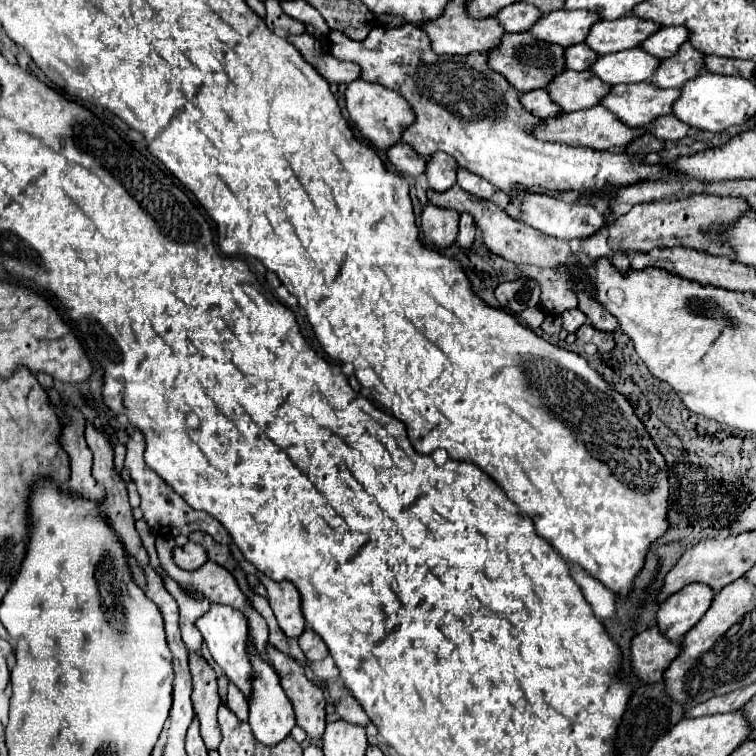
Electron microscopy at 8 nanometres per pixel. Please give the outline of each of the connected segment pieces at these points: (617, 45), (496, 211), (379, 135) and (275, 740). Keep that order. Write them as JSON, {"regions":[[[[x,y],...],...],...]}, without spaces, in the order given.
{"regions":[[[[624,16],[618,20],[600,20],[592,26],[586,44],[596,54],[612,54],[638,48],[648,36],[660,30],[660,24],[638,16]]],[[[458,184],[452,186],[446,192],[434,192],[428,188],[428,200],[434,206],[440,208],[452,208],[456,212],[470,212],[476,220],[476,226],[482,230],[484,236],[484,244],[498,256],[514,262],[514,264],[534,264],[540,268],[556,268],[560,264],[566,264],[568,270],[582,270],[584,266],[580,264],[578,256],[570,250],[570,246],[564,240],[554,240],[552,236],[546,236],[540,230],[534,230],[528,224],[520,224],[518,220],[510,218],[502,208],[498,208],[492,200],[482,200],[478,196],[470,196],[468,192],[464,192]]],[[[356,80],[350,82],[346,88],[346,108],[350,114],[352,124],[356,126],[356,130],[372,142],[374,148],[378,150],[388,150],[394,144],[398,144],[402,140],[402,132],[406,128],[410,128],[416,120],[416,114],[412,110],[412,106],[408,104],[408,100],[404,96],[400,96],[394,90],[388,90],[380,84],[372,84],[366,80]]],[[[250,644],[250,658],[254,660],[254,696],[250,696],[250,700],[248,700],[248,704],[250,704],[248,724],[250,724],[252,734],[256,736],[258,742],[262,742],[264,746],[276,746],[286,736],[290,736],[292,728],[296,726],[294,710],[292,710],[292,704],[280,686],[278,674],[268,664],[262,664],[262,660],[258,660],[258,652],[254,652],[252,644]]]]}

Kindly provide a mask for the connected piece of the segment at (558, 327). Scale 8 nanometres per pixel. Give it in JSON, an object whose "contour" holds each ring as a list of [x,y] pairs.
{"contour":[[[547,315],[542,323],[541,330],[548,335],[558,334],[562,330],[561,315]]]}

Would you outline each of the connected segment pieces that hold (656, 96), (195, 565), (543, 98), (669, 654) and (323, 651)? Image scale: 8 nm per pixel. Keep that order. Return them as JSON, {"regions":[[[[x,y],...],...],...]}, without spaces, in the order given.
{"regions":[[[[652,82],[618,84],[602,104],[610,108],[624,124],[642,128],[658,116],[670,114],[678,96],[680,90],[664,90],[654,86]]],[[[188,542],[186,546],[174,548],[174,562],[182,570],[198,570],[200,566],[204,566],[208,562],[208,554],[202,544]]],[[[528,92],[528,94],[522,94],[522,104],[526,106],[528,112],[532,112],[534,116],[538,118],[558,118],[562,116],[562,108],[550,98],[548,92]]],[[[658,626],[640,632],[632,640],[632,666],[642,682],[660,682],[666,668],[680,654],[682,644],[670,642]]],[[[306,628],[298,640],[300,640],[300,648],[302,648],[302,652],[304,652],[304,656],[306,656],[308,660],[318,662],[318,660],[322,660],[322,658],[328,656],[326,644],[322,642],[322,638],[320,638],[314,630]]]]}

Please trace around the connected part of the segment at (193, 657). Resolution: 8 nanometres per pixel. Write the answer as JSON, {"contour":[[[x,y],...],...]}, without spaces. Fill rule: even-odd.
{"contour":[[[190,652],[190,674],[192,674],[192,704],[194,712],[200,720],[200,736],[208,750],[216,750],[220,746],[220,728],[216,720],[216,712],[220,706],[216,672],[206,662],[202,652]]]}

